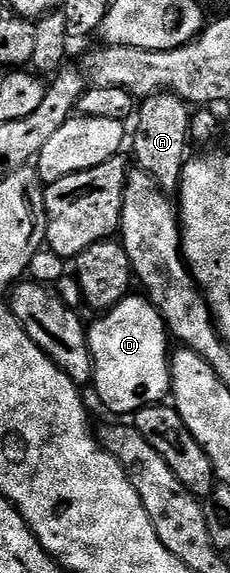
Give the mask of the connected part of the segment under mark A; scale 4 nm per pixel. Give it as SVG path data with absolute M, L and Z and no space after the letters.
M155 93L152 97L142 98L137 109L139 126L135 129L135 157L139 160L138 168L144 169L168 195L178 190L183 179L183 166L189 160L187 141L192 140L192 116L188 102L182 101L176 93Z

